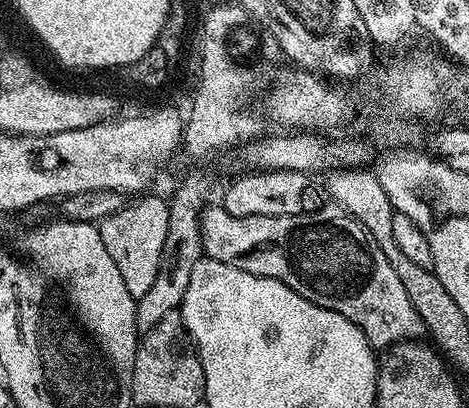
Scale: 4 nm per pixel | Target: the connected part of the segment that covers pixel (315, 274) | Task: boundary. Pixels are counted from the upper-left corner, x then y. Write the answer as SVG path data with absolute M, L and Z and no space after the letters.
M220 203L207 204L202 211L202 252L205 256L216 259L220 263L228 263L232 269L248 271L248 275L276 279L280 283L284 283L284 287L296 291L296 295L300 295L320 307L331 309L340 315L344 315L344 319L356 323L356 327L362 329L362 334L366 336L368 343L373 345L375 350L385 351L397 341L412 341L423 336L424 330L420 315L416 311L416 307L412 307L412 299L408 299L408 291L404 291L404 283L400 283L400 278L396 276L396 271L392 271L392 263L388 263L384 251L380 251L377 243L372 241L370 236L366 234L365 227L347 209L342 209L339 205L324 203L314 213L301 213L300 215L284 215L283 217L248 215L247 217L237 217L236 215L228 215L228 211Z

